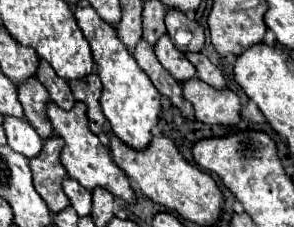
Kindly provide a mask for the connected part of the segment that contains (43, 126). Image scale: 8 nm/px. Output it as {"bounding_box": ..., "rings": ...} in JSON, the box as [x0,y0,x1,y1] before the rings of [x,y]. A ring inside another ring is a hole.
{"bounding_box":[17,76,53,138],"rings":[[[33,76],[29,78],[29,82],[25,82],[25,86],[17,86],[17,90],[19,90],[19,102],[23,104],[25,120],[37,130],[41,138],[49,138],[53,134],[53,128],[45,114],[45,104],[49,102],[45,86],[37,80],[37,76]]]}

